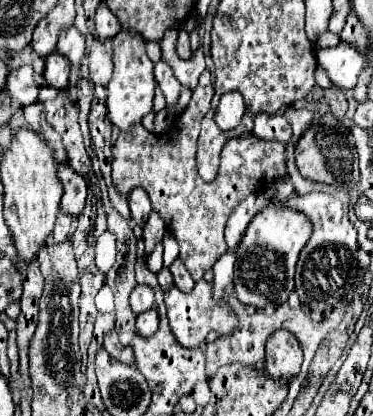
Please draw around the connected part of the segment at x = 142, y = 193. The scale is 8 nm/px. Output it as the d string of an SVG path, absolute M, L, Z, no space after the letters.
M135 187L131 193L129 193L129 207L131 207L131 215L133 219L143 225L151 213L151 201L149 201L149 195L145 189L141 187Z

